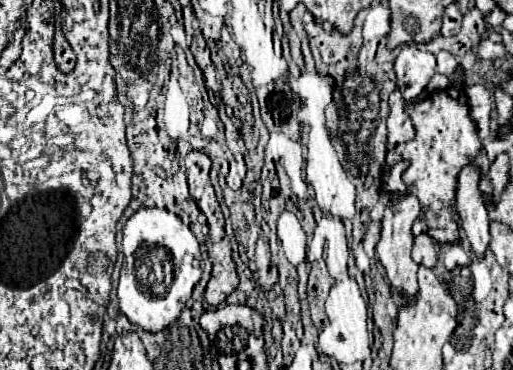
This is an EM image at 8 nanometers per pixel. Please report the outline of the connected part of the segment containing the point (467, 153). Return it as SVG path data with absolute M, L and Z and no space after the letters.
M450 86L446 90L434 92L424 100L406 104L406 112L416 128L416 138L402 146L396 146L386 156L386 168L398 160L408 160L410 166L404 172L404 182L408 190L418 196L422 212L414 222L414 236L430 234L436 242L456 242L458 240L458 214L456 214L456 174L480 152L482 142L478 138L476 124L470 116L468 98L462 88Z

